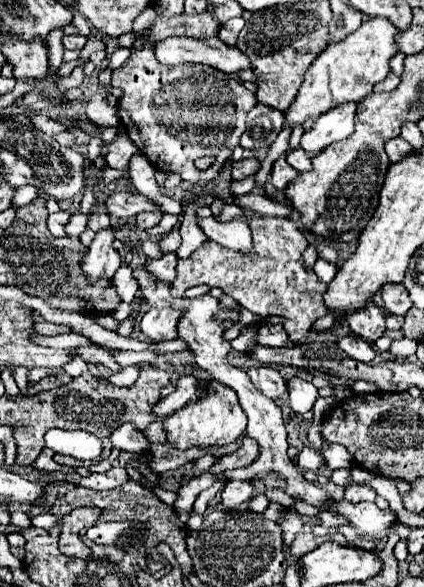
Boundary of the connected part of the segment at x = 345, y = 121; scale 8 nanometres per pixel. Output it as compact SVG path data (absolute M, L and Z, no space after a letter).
M341 104L333 112L325 112L317 118L313 128L301 136L301 146L309 156L317 154L325 146L347 138L355 126L357 104Z

